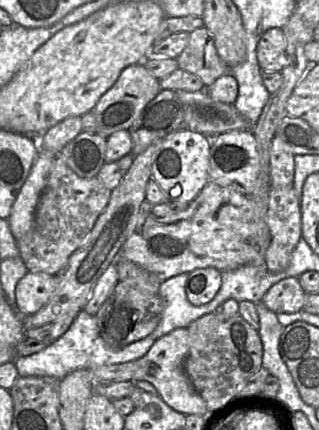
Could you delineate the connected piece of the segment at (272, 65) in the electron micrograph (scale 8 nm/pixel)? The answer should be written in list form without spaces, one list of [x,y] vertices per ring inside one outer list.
[[[281,28],[267,30],[257,44],[257,60],[262,71],[281,72],[286,65],[286,39]]]

